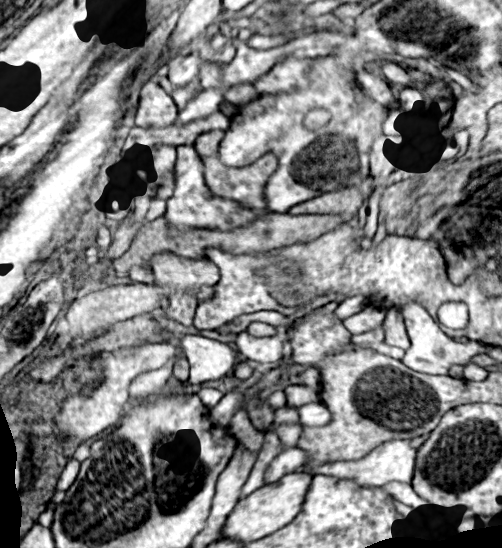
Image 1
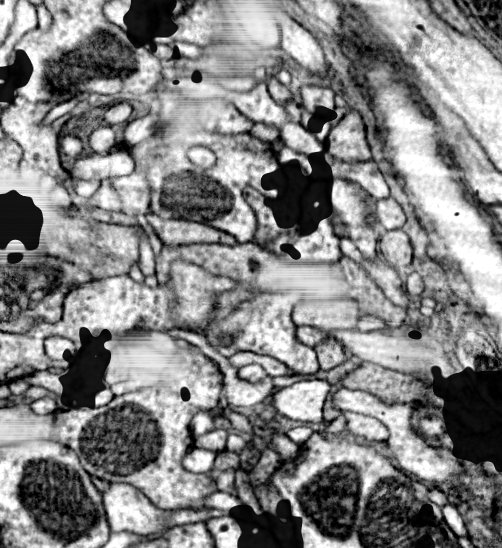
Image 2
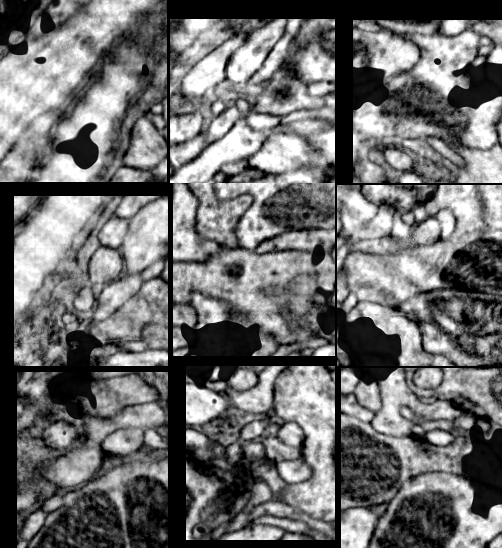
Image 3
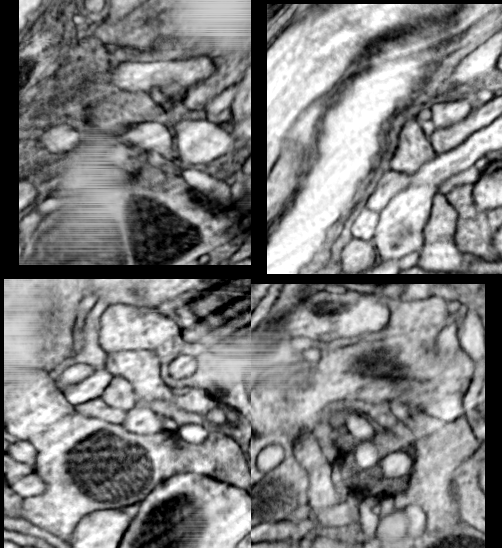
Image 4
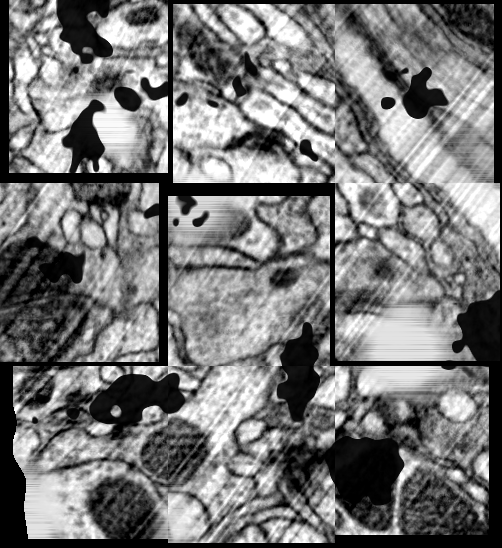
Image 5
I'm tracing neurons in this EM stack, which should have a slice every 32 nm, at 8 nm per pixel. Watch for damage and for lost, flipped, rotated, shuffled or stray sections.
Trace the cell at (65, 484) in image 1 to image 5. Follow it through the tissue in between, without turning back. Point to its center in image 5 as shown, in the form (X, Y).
(473, 490)

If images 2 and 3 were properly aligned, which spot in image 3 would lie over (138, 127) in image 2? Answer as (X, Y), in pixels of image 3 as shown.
(376, 169)

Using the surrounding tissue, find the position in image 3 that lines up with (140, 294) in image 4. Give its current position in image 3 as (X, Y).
(386, 293)

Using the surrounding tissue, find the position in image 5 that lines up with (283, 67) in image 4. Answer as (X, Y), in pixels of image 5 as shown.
(464, 83)

